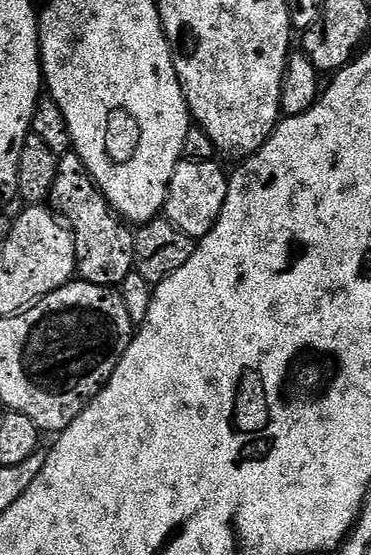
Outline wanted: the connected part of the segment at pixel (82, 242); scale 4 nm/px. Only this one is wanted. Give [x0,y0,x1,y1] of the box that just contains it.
[48,150,135,288]

